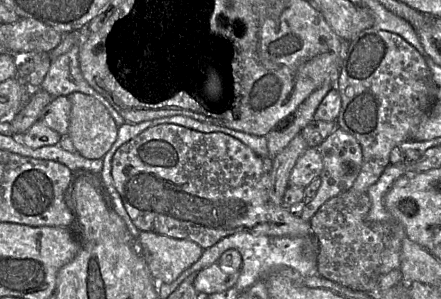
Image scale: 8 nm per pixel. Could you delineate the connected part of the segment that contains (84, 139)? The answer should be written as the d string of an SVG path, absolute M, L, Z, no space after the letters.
M75 92L68 98L71 113L68 136L76 152L87 159L100 159L118 136L118 126L103 104L90 95Z

